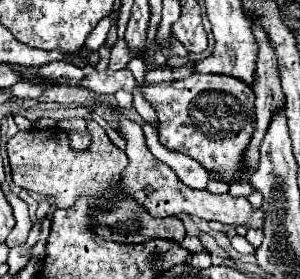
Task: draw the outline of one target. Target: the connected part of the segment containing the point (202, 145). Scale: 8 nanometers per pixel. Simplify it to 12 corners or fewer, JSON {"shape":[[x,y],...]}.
{"shape":[[92,71],[80,87],[138,89],[164,147],[234,181],[254,131],[254,91],[228,75],[136,87]]}

